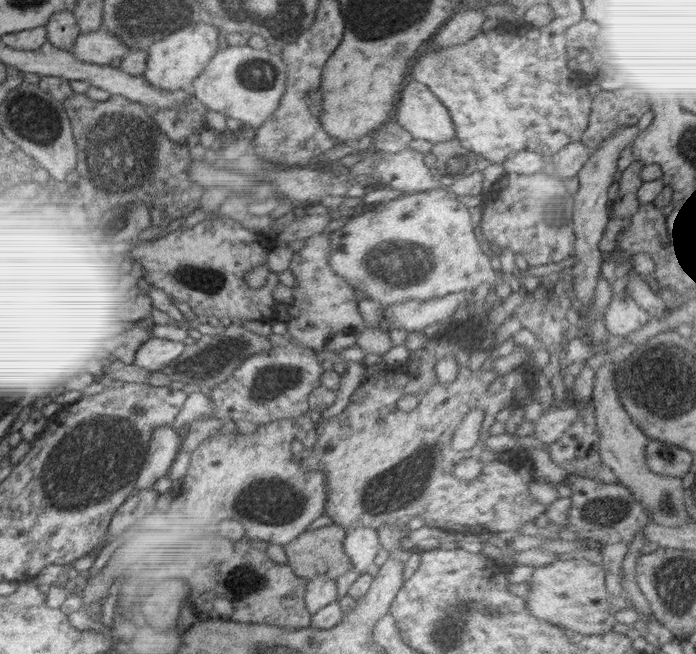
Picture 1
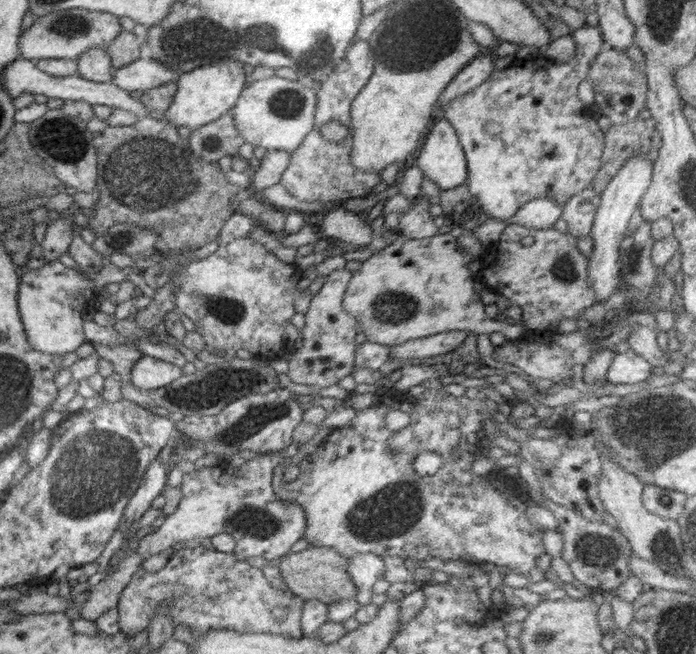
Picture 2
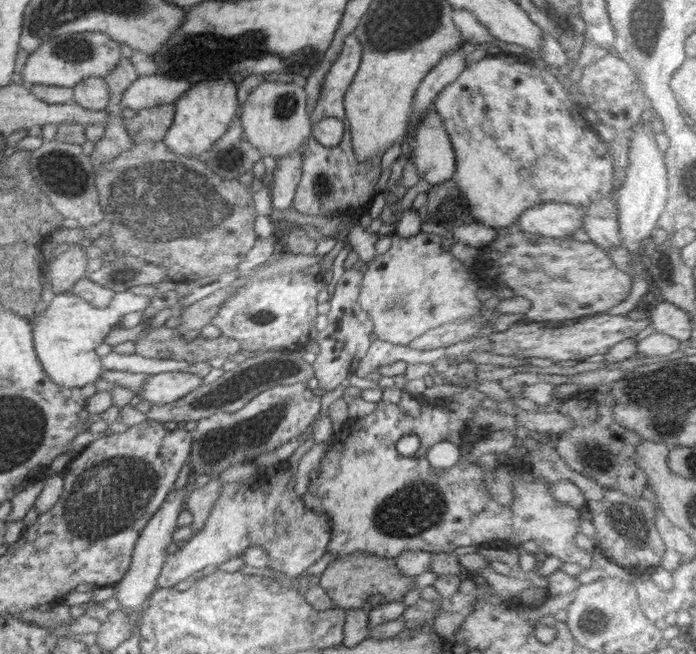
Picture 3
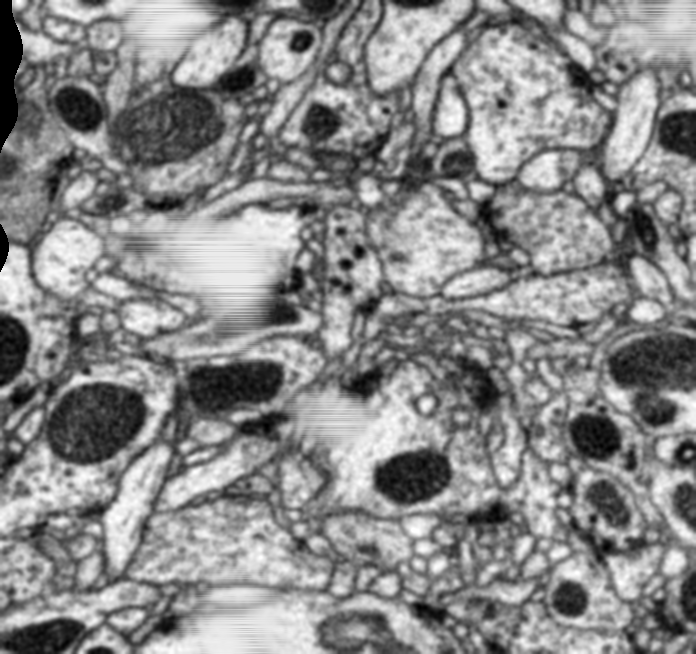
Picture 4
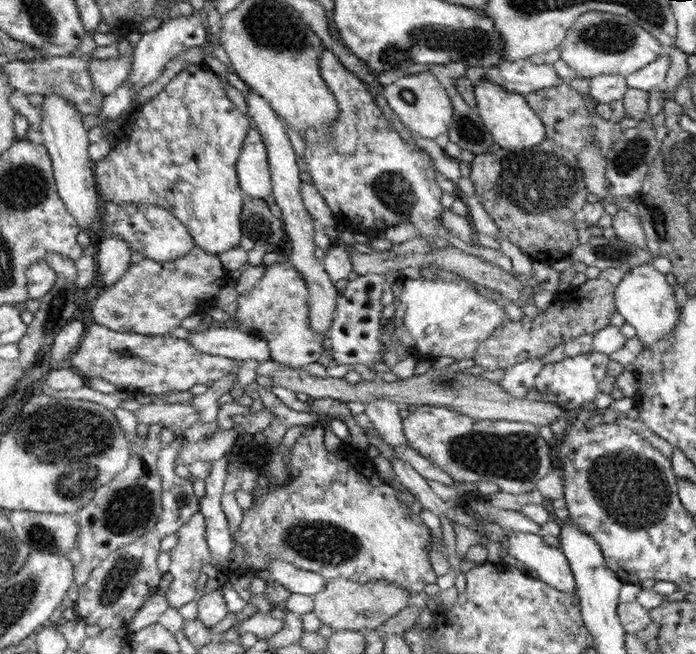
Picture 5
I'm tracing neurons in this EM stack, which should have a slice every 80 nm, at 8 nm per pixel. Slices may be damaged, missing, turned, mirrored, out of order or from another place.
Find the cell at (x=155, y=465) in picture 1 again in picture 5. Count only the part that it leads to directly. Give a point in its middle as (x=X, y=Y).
(x=596, y=589)

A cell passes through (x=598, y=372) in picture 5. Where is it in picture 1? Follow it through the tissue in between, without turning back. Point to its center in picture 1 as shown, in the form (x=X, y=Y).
(x=157, y=354)

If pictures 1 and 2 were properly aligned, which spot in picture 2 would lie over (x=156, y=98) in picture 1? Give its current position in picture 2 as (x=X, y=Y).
(x=183, y=126)

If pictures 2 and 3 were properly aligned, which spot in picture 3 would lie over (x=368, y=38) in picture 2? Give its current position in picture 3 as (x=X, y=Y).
(x=351, y=27)

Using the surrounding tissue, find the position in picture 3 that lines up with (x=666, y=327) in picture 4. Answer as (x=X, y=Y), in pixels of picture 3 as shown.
(x=678, y=356)

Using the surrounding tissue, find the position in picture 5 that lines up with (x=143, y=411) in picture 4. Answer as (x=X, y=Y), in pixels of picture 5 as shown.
(x=583, y=477)

